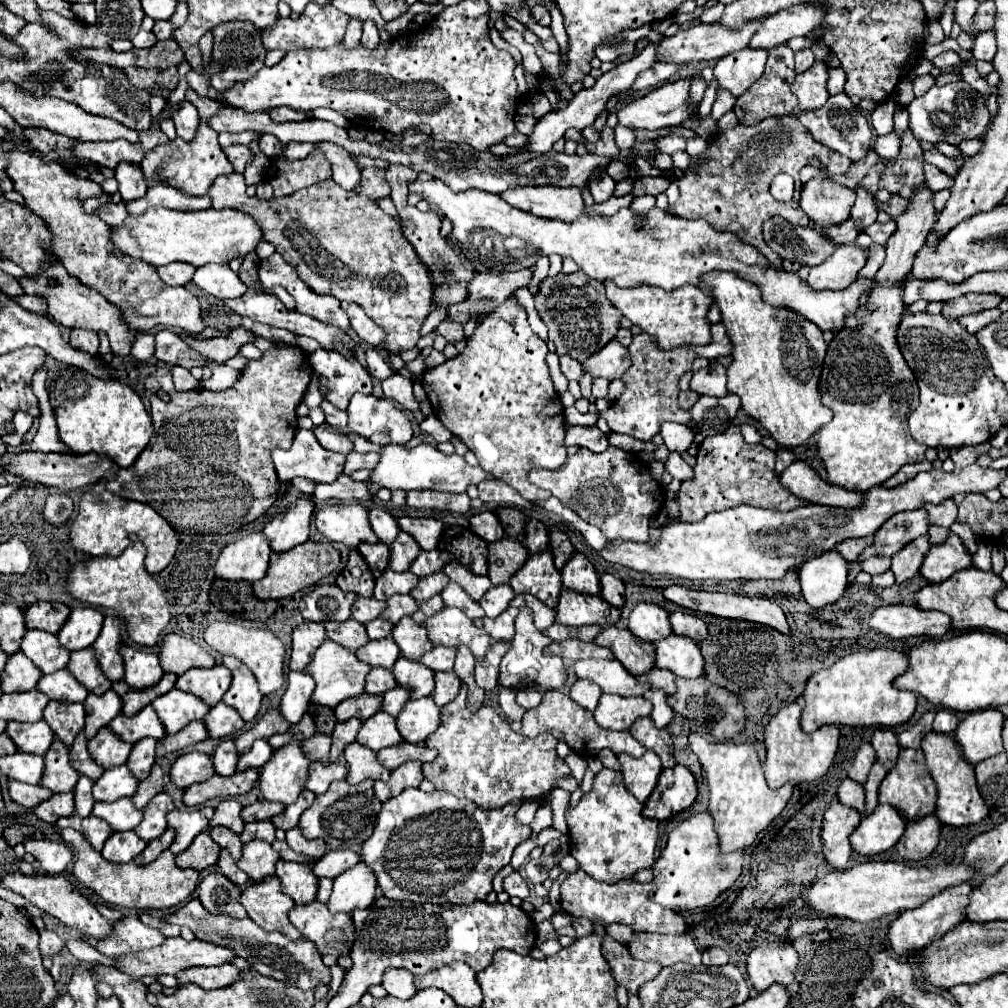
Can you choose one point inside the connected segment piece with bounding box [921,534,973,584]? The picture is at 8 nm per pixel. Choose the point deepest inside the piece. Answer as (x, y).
(942, 561)

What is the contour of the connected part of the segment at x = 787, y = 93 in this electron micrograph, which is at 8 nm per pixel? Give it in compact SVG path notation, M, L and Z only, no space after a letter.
M785 44L775 46L773 50L769 50L769 58L767 58L767 66L763 76L743 94L737 98L735 102L735 114L739 118L739 122L743 126L753 126L769 116L781 116L781 114L789 114L797 108L795 96L791 92L791 82L795 78L795 70L793 70L793 50L787 48Z

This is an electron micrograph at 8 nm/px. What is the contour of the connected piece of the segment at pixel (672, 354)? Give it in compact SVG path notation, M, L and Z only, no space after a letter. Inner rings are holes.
M645 332L633 338L629 354L633 364L627 370L627 374L623 374L625 392L611 404L607 412L601 412L601 418L607 420L609 428L617 434L627 434L637 440L651 440L659 432L663 422L679 422L695 428L697 424L689 418L689 412L681 410L677 404L677 384L679 378L691 370L691 364L697 354L693 350L687 350L685 346L663 350L657 346L657 340Z

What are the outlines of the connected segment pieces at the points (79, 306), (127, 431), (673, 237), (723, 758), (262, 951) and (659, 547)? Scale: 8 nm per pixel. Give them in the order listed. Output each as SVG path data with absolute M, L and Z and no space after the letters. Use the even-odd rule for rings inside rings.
M51 266L45 274L41 274L39 278L21 278L19 280L25 294L39 294L47 300L49 310L47 314L57 322L63 324L67 328L85 328L85 330L103 330L109 336L109 344L111 344L111 352L119 354L119 356L127 356L135 338L141 334L139 330L131 330L127 326L127 322L123 322L123 316L119 312L119 308L111 302L107 302L97 290L91 290L87 286L83 286L77 278L71 278L67 274L67 270L63 270L63 266ZM47 278L59 278L59 282L55 286L47 286Z
M75 372L55 390L55 400L59 436L75 454L105 454L121 468L129 468L149 444L153 434L151 416L135 390L117 380L101 380L87 372Z
M439 180L413 182L413 194L423 194L423 198L435 204L443 216L453 222L451 238L467 254L479 272L501 270L515 272L533 268L541 256L569 256L579 268L595 280L611 280L621 288L631 286L659 286L665 292L681 288L685 284L709 290L701 276L713 270L727 270L739 278L759 286L763 302L775 308L787 308L807 318L823 332L839 332L845 328L845 318L857 314L859 310L875 310L873 302L861 302L863 294L869 294L875 286L875 278L859 278L845 290L813 290L797 272L787 272L775 268L769 260L751 244L741 242L735 234L723 234L713 230L703 220L687 220L671 216L657 206L645 216L641 228L637 228L639 214L631 208L621 208L613 216L591 216L583 214L573 222L557 218L535 218L533 214L523 214L523 210L513 210L497 194L483 190L453 192L447 184Z
M699 734L689 736L689 746L697 754L709 784L709 814L715 820L715 832L719 836L719 852L729 854L751 846L759 832L763 832L787 806L793 786L785 784L779 790L771 790L763 776L763 766L751 744L711 744Z
M197 898L187 902L175 914L169 914L165 920L169 924L191 928L191 932L195 932L197 940L229 948L239 958L245 958L251 964L251 968L255 968L263 976L271 976L281 982L291 982L291 984L299 986L301 990L311 990L319 982L331 982L329 966L325 966L321 962L321 954L305 938L289 940L287 936L283 936L279 932L265 932L263 928L255 926L255 922L251 918L235 920L229 916L215 916L215 914L207 912Z
M979 464L955 468L953 472L933 468L927 472L919 472L907 484L891 490L875 486L871 492L865 492L865 504L857 510L809 504L791 512L771 512L765 508L739 506L723 512L711 512L699 522L671 522L663 526L663 532L657 538L655 546L651 546L649 540L629 542L617 538L609 540L609 546L605 550L599 550L597 554L611 564L619 564L651 576L685 580L779 580L789 568L801 566L821 552L833 550L839 542L847 538L875 534L881 524L897 512L917 510L927 502L937 504L959 492L987 492L991 488L997 488L1005 476L1005 468L993 470L981 468Z

